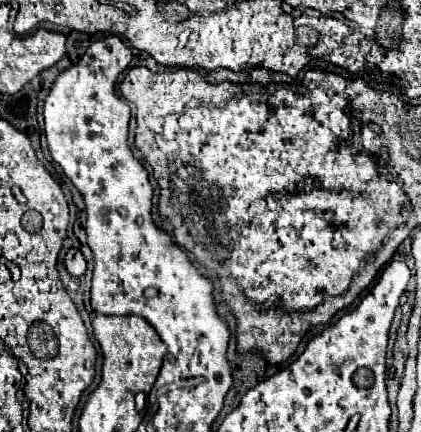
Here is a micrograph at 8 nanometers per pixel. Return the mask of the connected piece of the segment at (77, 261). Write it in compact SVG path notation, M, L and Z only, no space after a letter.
M70 249L66 253L64 265L66 265L68 273L74 275L74 277L78 277L78 275L82 275L86 271L86 261L84 261L84 257L82 257L82 253L78 249Z

